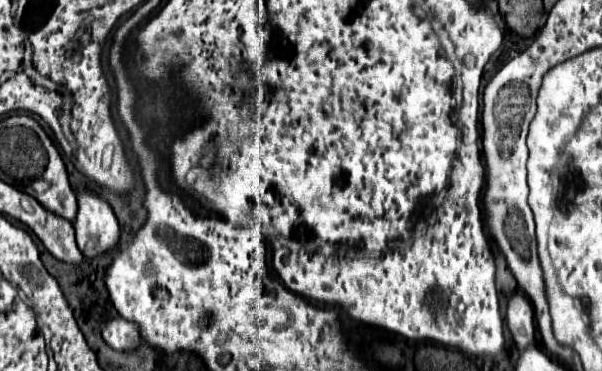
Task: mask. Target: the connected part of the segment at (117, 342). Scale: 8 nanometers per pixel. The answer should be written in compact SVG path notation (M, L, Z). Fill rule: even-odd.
M118 316L106 322L106 326L102 328L102 338L114 350L134 350L140 344L140 330L134 322Z

